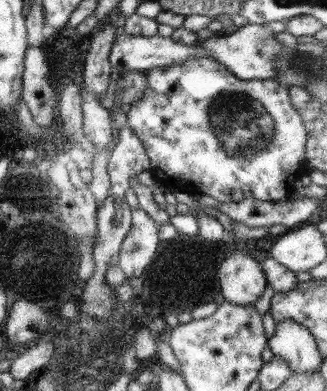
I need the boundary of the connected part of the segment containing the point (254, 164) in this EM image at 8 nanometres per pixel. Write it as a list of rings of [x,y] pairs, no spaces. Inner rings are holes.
[[[194,57],[183,63],[172,63],[163,67],[152,67],[143,71],[145,85],[141,90],[140,98],[136,99],[130,107],[126,108],[126,126],[140,139],[149,162],[149,172],[154,180],[167,191],[185,192],[188,195],[204,194],[214,198],[216,202],[238,202],[244,197],[252,197],[259,201],[276,202],[293,198],[294,181],[306,172],[304,166],[304,149],[306,142],[306,131],[300,115],[291,105],[287,90],[288,87],[275,80],[238,80],[234,74],[228,72],[226,67],[216,62],[211,57]]]

